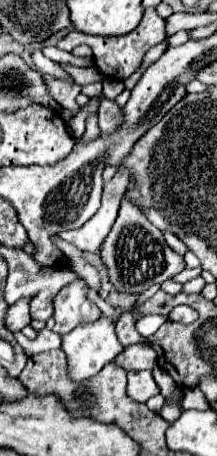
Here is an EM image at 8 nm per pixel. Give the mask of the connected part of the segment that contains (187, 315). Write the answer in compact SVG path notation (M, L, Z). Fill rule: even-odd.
M179 305L172 309L169 313L168 318L172 321L178 321L178 323L189 324L198 319L197 313L193 312L192 308L186 308L184 305Z

